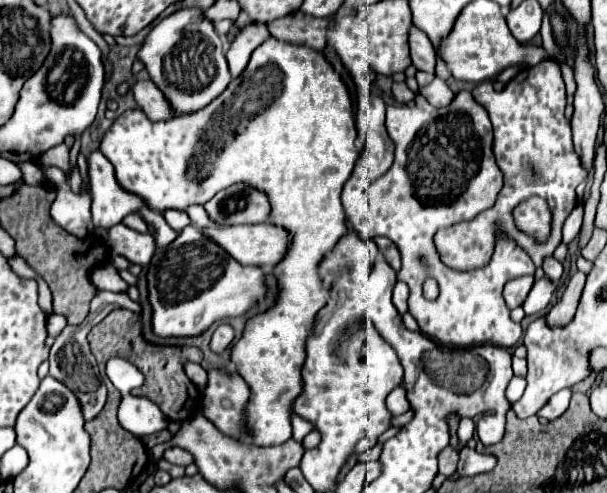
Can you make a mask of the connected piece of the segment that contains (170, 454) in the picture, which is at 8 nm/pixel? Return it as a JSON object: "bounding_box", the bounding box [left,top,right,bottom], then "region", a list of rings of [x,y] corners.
{"bounding_box":[163,447,193,467],"region":[[[169,447],[163,453],[163,459],[173,463],[173,465],[183,465],[187,467],[189,463],[193,463],[193,455],[187,449],[179,449],[179,447]]]}

